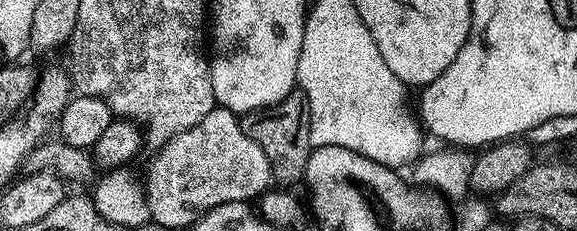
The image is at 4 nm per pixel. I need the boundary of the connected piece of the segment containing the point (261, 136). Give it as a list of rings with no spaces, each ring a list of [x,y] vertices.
[[[292,91],[288,97],[281,99],[281,103],[272,105],[270,109],[260,109],[258,113],[242,114],[241,124],[245,135],[249,135],[249,139],[253,139],[253,143],[257,143],[257,147],[261,147],[261,151],[265,151],[265,155],[271,164],[271,175],[276,182],[280,181],[280,186],[291,187],[291,184],[302,182],[303,180],[303,164],[307,162],[307,156],[312,151],[311,139],[307,135],[307,100],[301,91]]]

